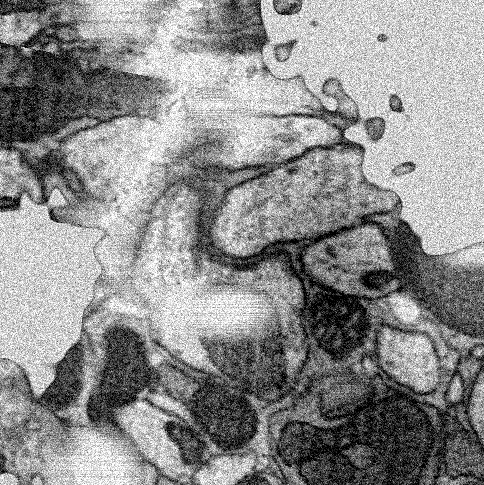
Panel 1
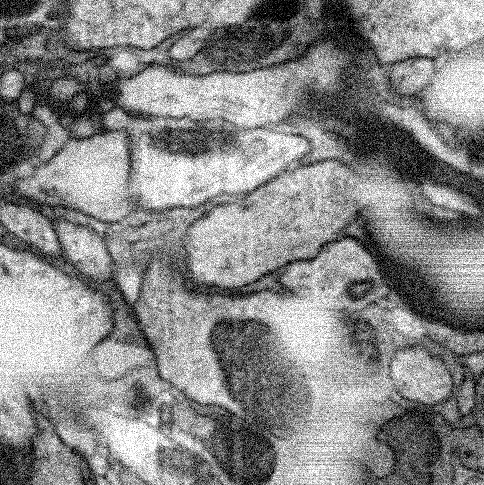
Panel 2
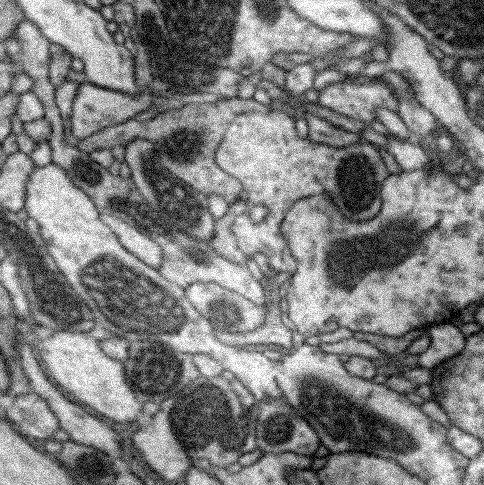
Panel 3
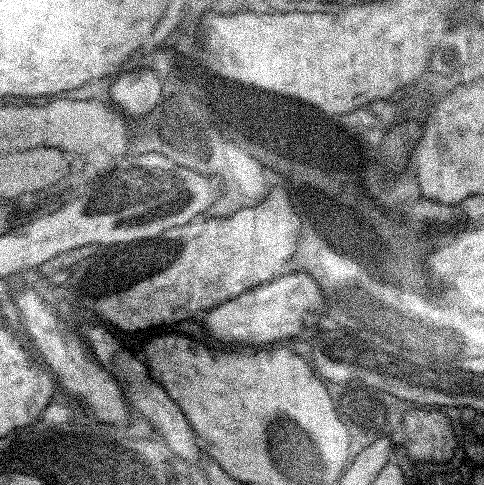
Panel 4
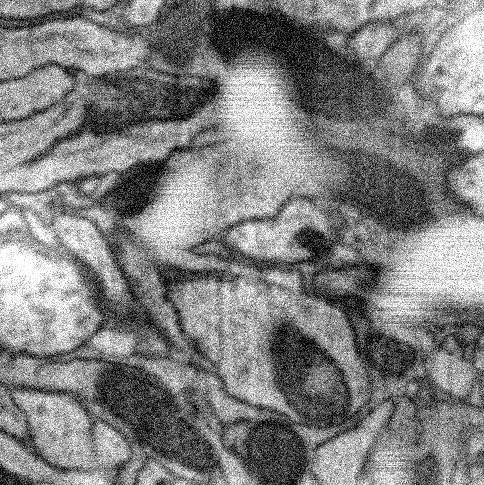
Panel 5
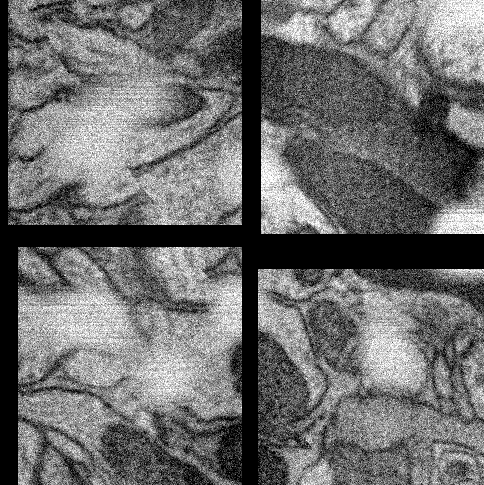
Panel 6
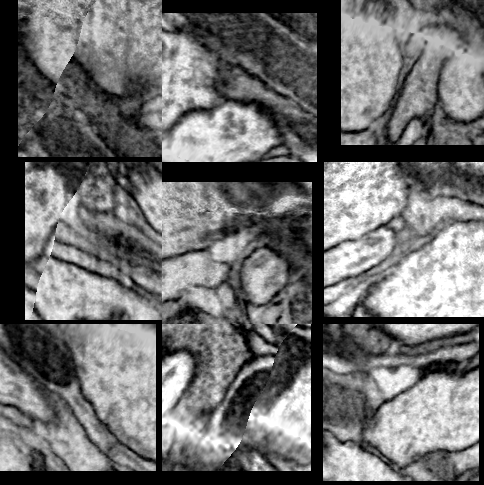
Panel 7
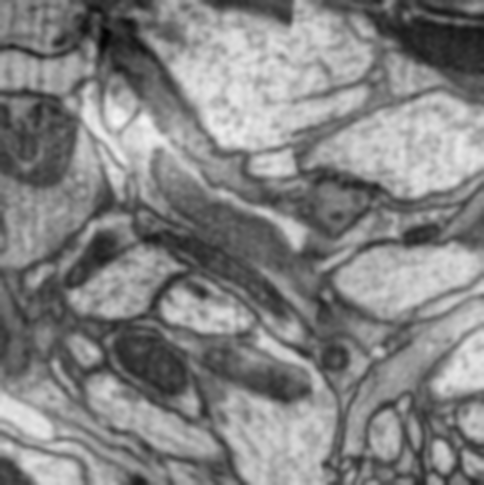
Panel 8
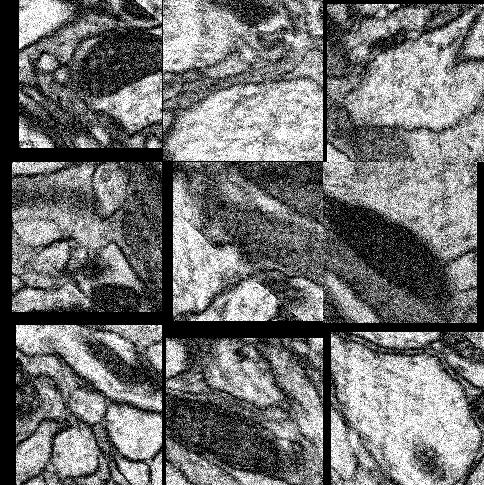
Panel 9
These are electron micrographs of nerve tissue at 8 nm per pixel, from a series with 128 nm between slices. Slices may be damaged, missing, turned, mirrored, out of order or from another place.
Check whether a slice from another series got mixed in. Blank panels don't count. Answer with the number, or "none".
3

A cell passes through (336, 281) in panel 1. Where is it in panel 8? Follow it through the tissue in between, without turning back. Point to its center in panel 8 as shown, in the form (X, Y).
(197, 302)

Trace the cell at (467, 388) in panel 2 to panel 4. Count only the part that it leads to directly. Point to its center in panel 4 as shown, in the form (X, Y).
(475, 448)

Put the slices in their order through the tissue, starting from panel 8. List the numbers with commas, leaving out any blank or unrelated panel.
8, 7, 9, 4, 5, 6, 2, 1

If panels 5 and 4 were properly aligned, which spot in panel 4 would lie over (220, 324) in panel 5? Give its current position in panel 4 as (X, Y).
(189, 381)

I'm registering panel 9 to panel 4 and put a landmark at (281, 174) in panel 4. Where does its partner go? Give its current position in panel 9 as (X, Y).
(391, 309)

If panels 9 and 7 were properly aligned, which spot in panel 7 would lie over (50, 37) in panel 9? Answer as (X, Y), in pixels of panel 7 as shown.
(211, 383)

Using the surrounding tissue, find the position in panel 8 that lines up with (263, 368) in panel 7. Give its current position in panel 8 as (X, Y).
(119, 214)

